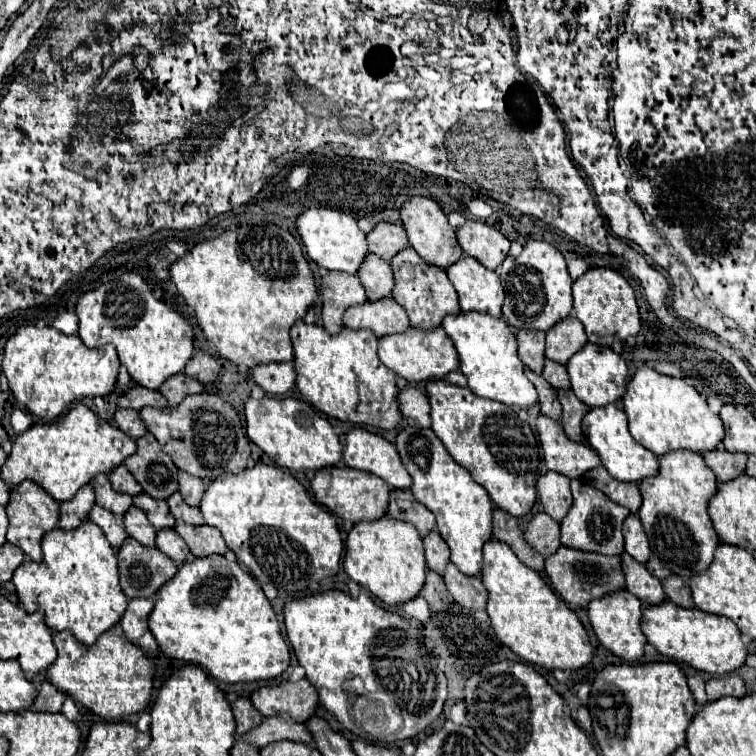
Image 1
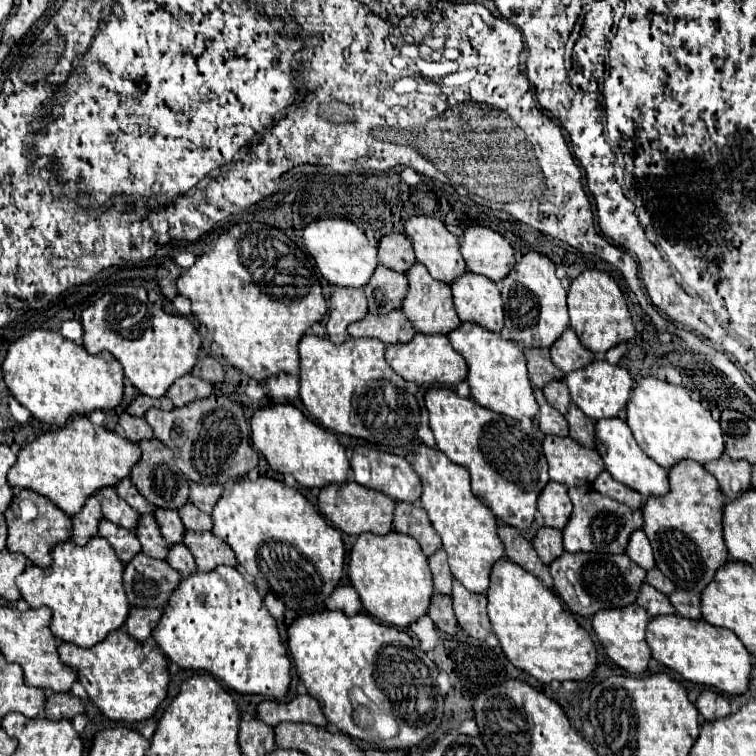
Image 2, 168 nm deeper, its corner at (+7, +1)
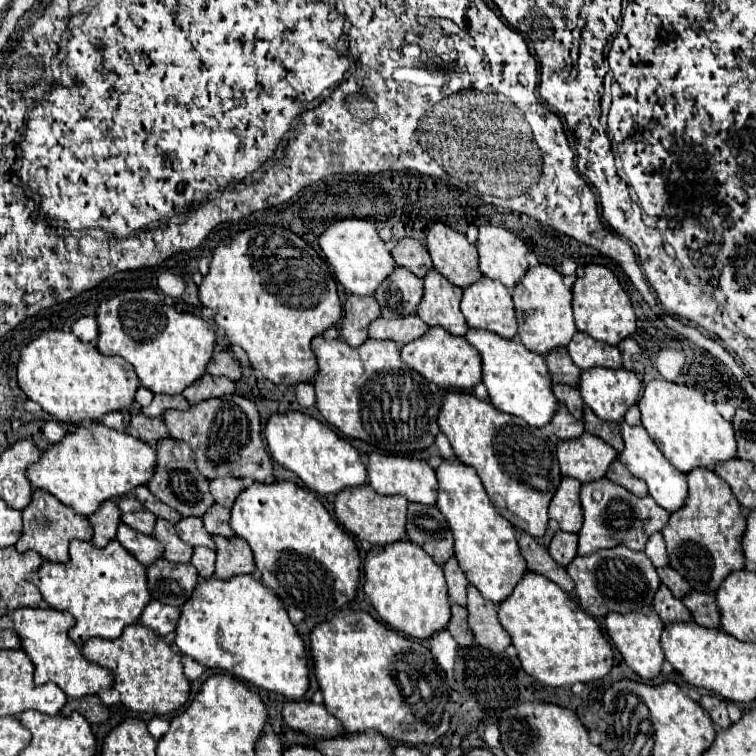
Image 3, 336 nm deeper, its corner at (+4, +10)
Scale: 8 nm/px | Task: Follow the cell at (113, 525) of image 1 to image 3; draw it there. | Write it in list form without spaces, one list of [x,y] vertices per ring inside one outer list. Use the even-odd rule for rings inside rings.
[[[125,524],[119,526],[117,540],[145,566],[151,566],[163,556],[163,544],[159,540],[153,536],[143,536],[141,532],[133,532],[133,528],[127,528]]]

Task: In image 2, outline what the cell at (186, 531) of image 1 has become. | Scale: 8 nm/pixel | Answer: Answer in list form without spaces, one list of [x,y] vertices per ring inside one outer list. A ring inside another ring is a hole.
[[[184,531],[184,545],[192,551],[196,559],[198,571],[216,569],[218,565],[230,565],[236,567],[236,557],[232,555],[232,549],[224,545],[218,537],[214,537],[210,531]]]

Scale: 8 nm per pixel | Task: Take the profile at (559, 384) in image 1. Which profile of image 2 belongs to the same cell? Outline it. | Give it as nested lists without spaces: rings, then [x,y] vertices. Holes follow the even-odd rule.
[[[550,381],[548,385],[544,385],[542,391],[544,391],[546,399],[564,415],[568,409],[568,403],[570,403],[570,393],[568,393],[568,387],[564,385],[564,381]]]

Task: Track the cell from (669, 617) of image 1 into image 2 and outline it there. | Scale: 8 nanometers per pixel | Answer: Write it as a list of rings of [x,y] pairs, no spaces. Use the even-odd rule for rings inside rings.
[[[658,615],[648,621],[646,643],[652,649],[652,657],[678,671],[692,683],[714,687],[726,695],[740,695],[748,689],[748,677],[752,671],[748,649],[728,629],[708,625],[704,619],[686,619],[682,615]]]

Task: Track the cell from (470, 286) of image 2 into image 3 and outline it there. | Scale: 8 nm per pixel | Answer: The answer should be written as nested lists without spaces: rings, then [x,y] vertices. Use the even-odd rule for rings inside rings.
[[[487,276],[463,292],[461,312],[469,328],[489,330],[507,340],[517,336],[517,318],[511,292]]]

